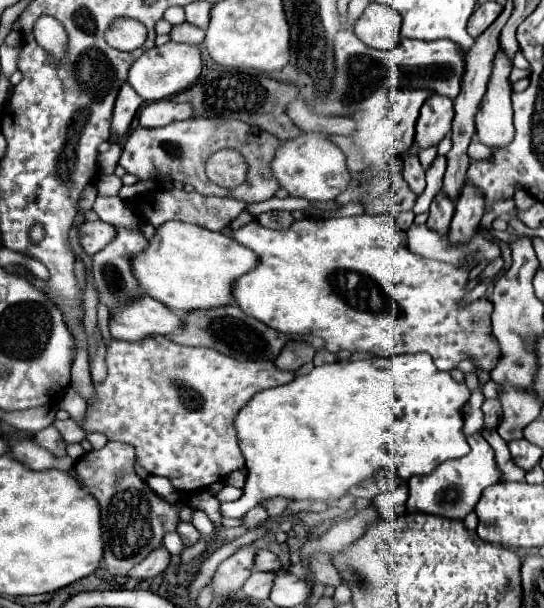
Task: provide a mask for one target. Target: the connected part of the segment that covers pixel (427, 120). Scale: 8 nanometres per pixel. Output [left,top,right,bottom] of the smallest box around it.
[415,94,453,150]

